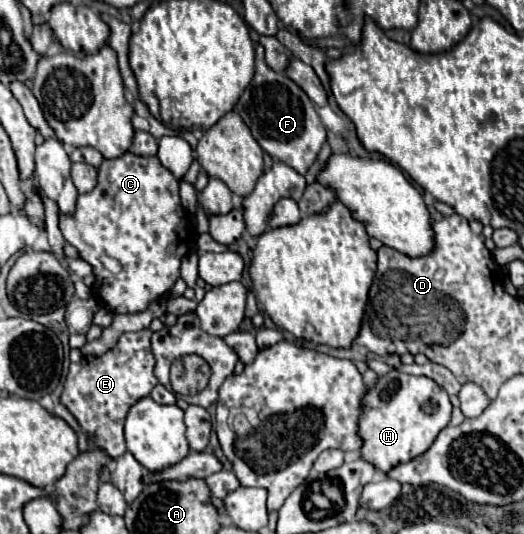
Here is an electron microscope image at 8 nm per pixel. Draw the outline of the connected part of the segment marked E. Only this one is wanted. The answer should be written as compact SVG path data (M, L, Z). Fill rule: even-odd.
M150 329L138 333L122 333L118 343L102 353L84 357L80 363L70 363L68 377L64 381L62 405L76 417L80 427L86 431L88 441L94 447L102 447L110 459L118 459L126 453L124 443L124 419L128 409L158 385L154 375L154 355L150 351Z

